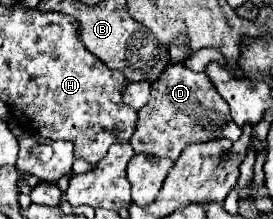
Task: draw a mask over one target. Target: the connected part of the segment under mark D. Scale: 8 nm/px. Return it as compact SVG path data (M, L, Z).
M172 64L152 84L150 102L138 110L138 126L130 144L134 152L146 152L152 156L166 156L176 160L188 144L210 140L238 140L240 128L230 120L230 108L218 96L214 84L204 72L192 72L184 64Z

